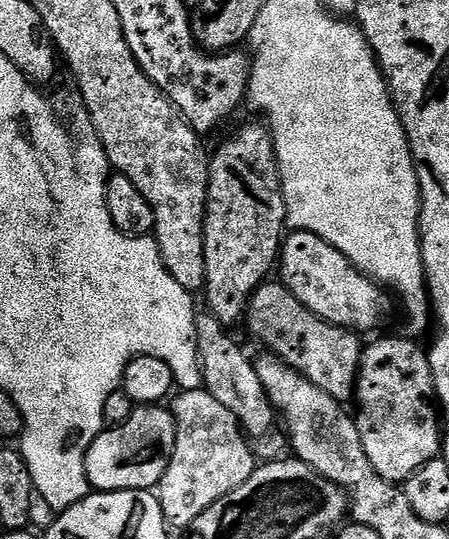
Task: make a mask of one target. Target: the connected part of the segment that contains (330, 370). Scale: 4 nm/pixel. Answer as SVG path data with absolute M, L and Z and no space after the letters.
M265 282L251 295L245 311L245 325L280 360L295 368L313 386L321 386L325 394L341 402L350 401L355 394L355 385L359 383L359 363L363 357L364 341L350 328L317 318L282 283Z

